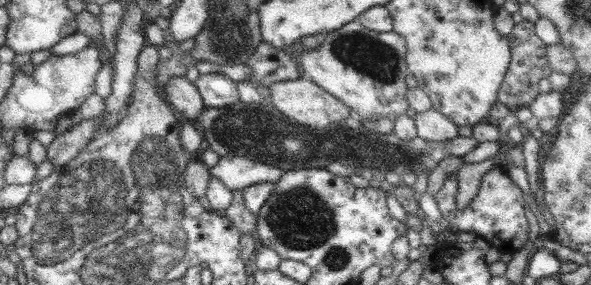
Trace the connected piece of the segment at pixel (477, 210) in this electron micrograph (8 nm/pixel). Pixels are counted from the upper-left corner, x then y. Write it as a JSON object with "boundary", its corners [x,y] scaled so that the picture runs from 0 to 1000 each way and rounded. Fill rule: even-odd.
{"boundary":[[[844,582],[827,593],[821,604],[809,681],[800,695],[795,723],[785,737],[773,737],[770,695],[773,684],[772,618],[760,614],[750,639],[750,660],[734,698],[748,761],[761,789],[763,807],[775,814],[804,814],[810,835],[819,839],[831,863],[838,863],[851,884],[868,888],[882,877],[895,835],[895,779],[888,761],[887,737],[892,716],[885,667],[865,635],[858,604],[860,582]]]}

